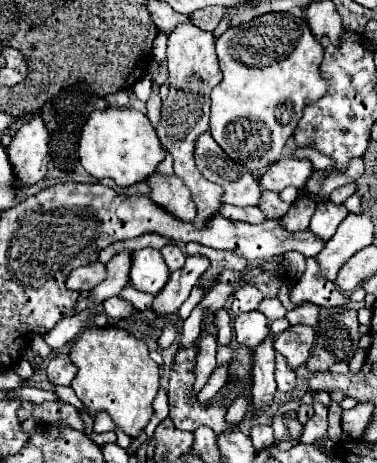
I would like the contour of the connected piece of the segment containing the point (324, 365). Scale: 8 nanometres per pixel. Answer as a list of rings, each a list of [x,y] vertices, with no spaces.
[[[320,309],[316,343],[306,369],[312,373],[328,371],[334,363],[350,363],[358,351],[358,319],[354,309]]]

